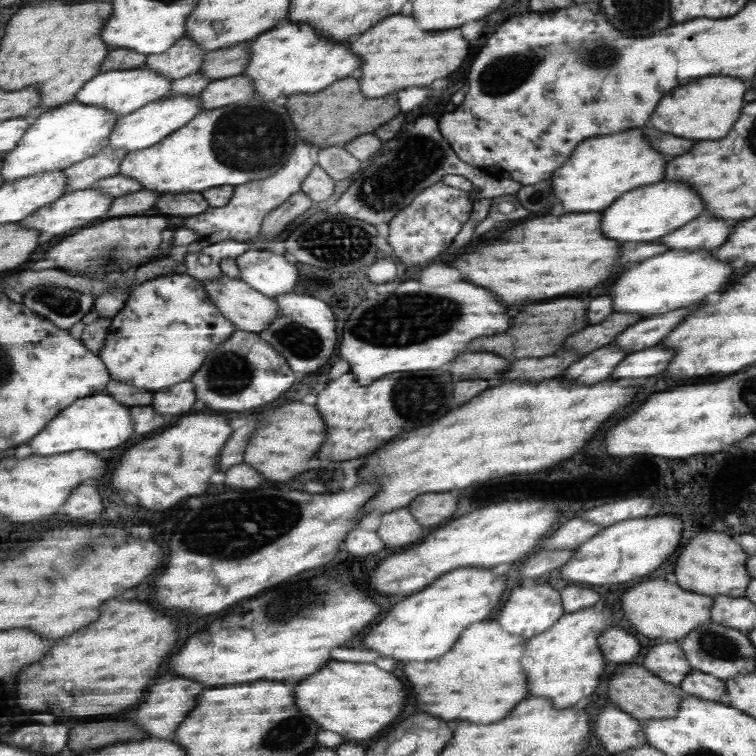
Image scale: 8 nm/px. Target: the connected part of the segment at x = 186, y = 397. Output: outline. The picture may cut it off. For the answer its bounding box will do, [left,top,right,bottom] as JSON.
[154,382,196,414]

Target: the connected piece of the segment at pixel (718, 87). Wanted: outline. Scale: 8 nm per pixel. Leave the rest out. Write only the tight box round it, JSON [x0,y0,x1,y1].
[652,78,746,140]

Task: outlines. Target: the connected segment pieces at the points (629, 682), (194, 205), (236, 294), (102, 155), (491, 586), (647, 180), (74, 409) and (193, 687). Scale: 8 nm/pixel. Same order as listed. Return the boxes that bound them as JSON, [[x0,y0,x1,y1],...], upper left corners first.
[[607,664,686,722],[154,192,208,216],[203,273,278,333],[65,146,128,192],[362,568,510,662],[550,128,672,212],[28,392,132,456],[136,678,202,740]]

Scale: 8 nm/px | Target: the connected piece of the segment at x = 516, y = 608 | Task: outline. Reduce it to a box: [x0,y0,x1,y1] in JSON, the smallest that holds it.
[494,586,566,638]

